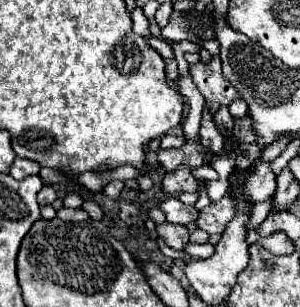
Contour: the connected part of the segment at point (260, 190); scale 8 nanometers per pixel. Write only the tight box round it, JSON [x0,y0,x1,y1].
[245,161,277,203]

